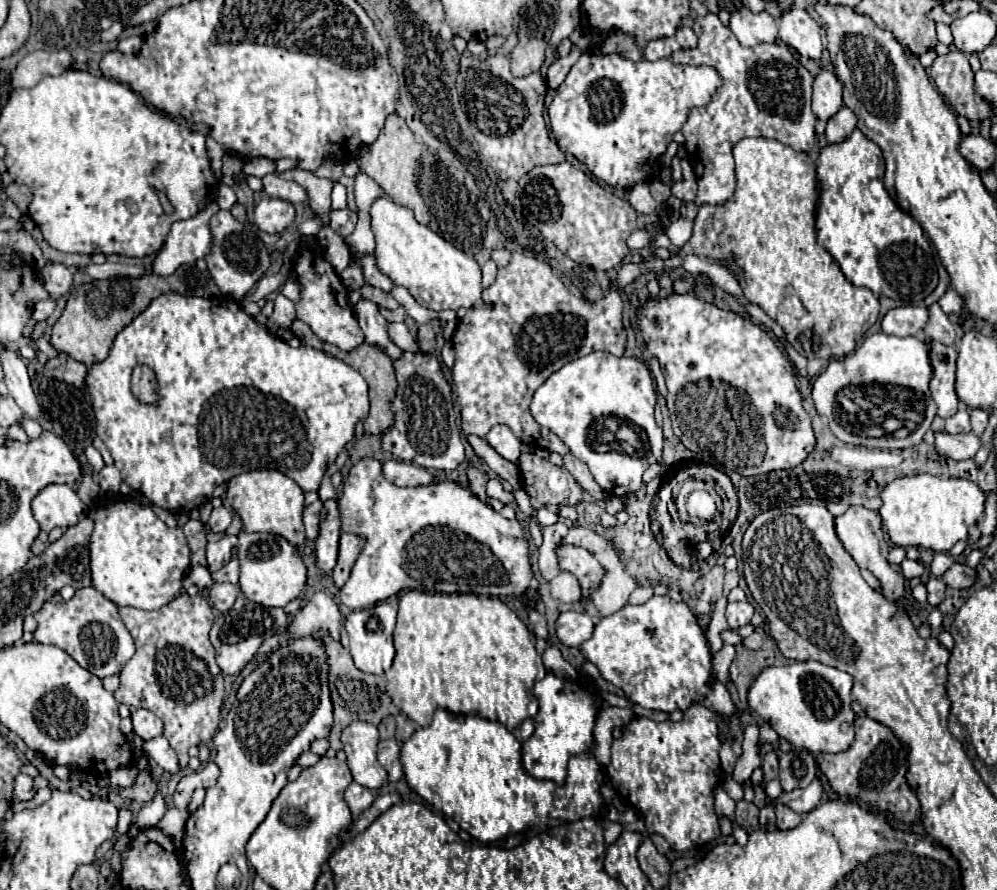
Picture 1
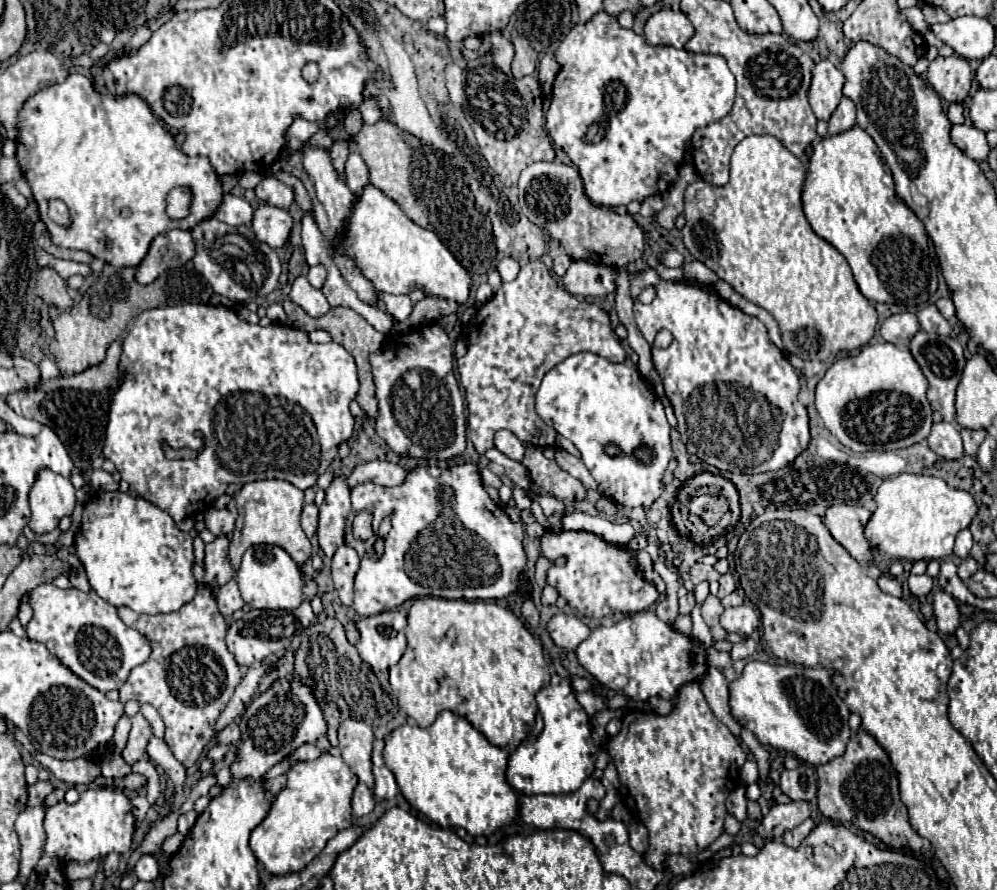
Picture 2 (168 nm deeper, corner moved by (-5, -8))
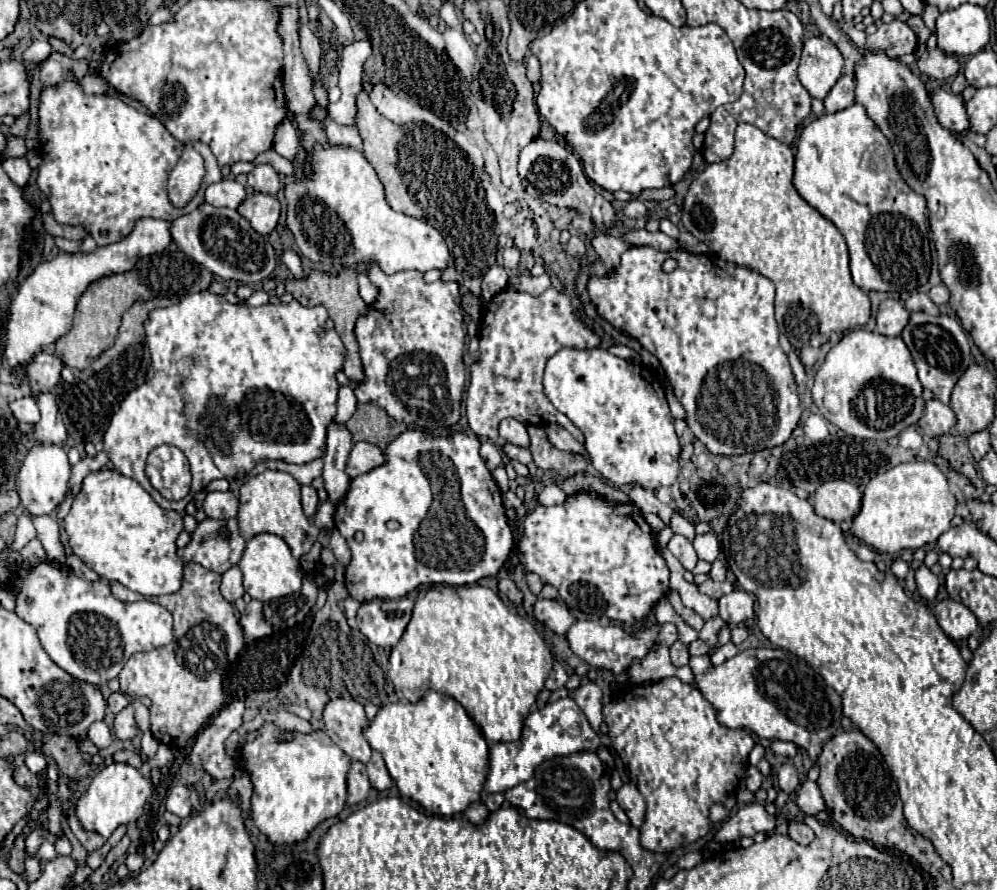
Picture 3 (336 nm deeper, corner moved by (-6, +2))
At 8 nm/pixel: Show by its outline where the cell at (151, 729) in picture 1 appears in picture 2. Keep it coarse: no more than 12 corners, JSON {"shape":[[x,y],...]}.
{"shape":[[140,712],[132,716],[122,758],[138,762],[152,736],[148,720]]}

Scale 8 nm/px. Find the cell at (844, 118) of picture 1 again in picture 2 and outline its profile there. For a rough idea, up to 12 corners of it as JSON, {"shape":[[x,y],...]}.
{"shape":[[842,98],[828,120],[828,134],[840,134],[856,124],[856,108]]}

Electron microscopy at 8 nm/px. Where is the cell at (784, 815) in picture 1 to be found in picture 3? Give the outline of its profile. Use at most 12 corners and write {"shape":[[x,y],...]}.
{"shape":[[789,820],[789,836],[807,846],[815,838],[805,822]]}

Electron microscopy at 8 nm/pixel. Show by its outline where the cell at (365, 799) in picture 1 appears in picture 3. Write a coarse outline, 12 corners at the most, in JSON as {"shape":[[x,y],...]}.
{"shape":[[353,762],[347,776],[347,802],[369,796],[365,764]]}

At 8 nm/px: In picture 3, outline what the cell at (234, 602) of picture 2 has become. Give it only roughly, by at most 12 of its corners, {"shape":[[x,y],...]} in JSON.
{"shape":[[233,566],[223,574],[221,596],[235,602],[245,594],[241,570]]}

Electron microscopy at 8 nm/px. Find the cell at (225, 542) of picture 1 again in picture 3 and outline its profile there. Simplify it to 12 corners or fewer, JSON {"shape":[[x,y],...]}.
{"shape":[[207,518],[181,548],[185,562],[225,574],[245,544],[237,518]]}

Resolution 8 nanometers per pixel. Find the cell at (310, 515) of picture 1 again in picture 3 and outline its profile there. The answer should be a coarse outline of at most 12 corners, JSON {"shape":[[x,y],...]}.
{"shape":[[311,486],[301,488],[305,516],[313,516],[319,508],[317,492]]}

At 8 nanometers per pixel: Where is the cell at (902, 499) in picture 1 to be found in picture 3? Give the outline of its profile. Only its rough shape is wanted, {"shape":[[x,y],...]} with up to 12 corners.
{"shape":[[933,462],[871,478],[853,536],[877,552],[923,548],[957,498]]}

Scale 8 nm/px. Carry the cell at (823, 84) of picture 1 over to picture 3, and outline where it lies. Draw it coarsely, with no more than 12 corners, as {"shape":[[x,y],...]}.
{"shape":[[825,38],[803,44],[799,80],[823,100],[843,74]]}

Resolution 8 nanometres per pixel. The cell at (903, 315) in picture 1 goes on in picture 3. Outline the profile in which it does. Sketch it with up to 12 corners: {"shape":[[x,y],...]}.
{"shape":[[883,300],[877,332],[901,336],[909,310],[899,300]]}

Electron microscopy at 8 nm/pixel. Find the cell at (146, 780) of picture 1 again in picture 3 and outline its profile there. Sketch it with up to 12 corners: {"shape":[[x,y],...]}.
{"shape":[[131,750],[115,752],[113,760],[141,768],[143,760]]}

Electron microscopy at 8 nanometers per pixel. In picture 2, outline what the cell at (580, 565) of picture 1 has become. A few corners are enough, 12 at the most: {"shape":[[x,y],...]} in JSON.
{"shape":[[586,530],[540,538],[546,584],[580,616],[660,598],[634,550]]}

